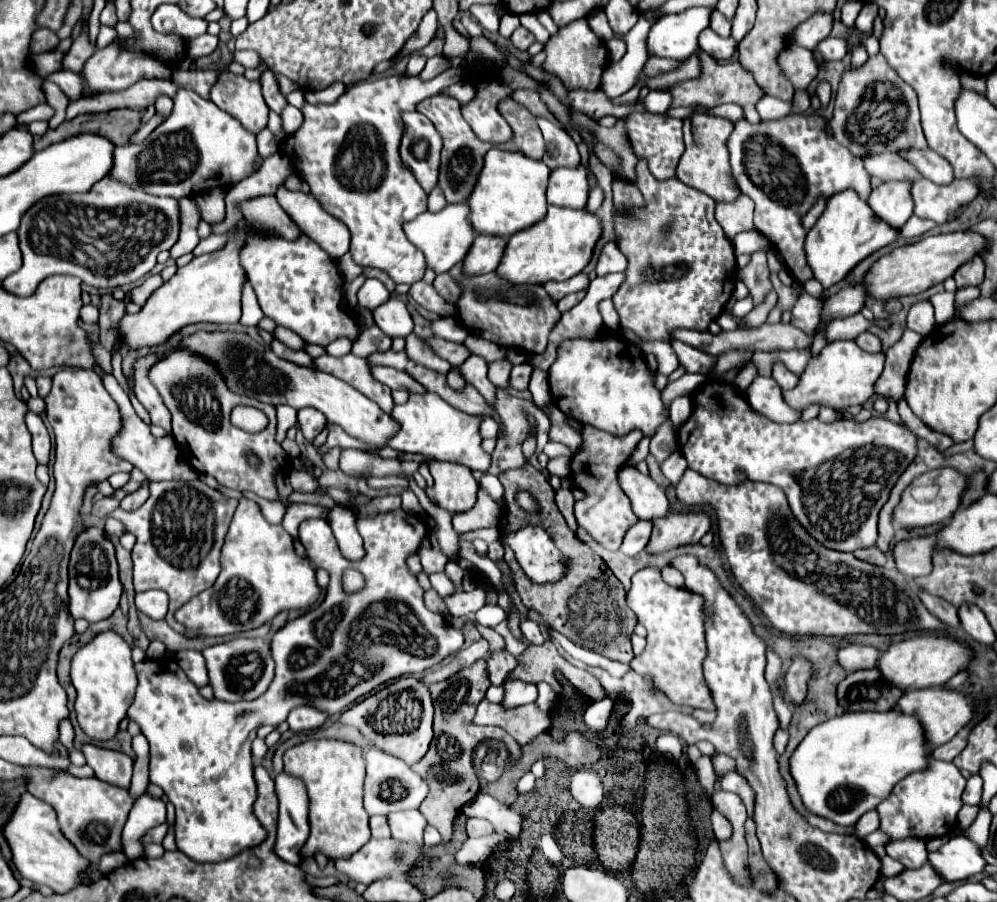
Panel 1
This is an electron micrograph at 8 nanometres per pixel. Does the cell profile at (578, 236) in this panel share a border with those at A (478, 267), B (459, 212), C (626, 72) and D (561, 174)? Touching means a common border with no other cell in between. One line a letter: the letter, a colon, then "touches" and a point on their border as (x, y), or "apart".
A: touches (501, 256)
B: apart
C: apart
D: touches (565, 207)

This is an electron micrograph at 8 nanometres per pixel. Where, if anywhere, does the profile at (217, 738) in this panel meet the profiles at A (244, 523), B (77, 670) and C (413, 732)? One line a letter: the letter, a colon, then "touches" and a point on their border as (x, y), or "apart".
A: touches (311, 563)
B: touches (135, 690)
C: touches (356, 701)

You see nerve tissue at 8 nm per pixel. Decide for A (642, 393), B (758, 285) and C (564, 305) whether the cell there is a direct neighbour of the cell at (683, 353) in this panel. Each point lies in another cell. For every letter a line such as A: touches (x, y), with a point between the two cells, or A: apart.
A: apart
B: apart
C: apart

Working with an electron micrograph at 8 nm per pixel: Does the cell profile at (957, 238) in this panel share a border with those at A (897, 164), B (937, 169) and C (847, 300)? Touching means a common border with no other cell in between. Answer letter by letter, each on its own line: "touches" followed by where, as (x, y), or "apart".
A: apart
B: apart
C: touches (864, 288)

